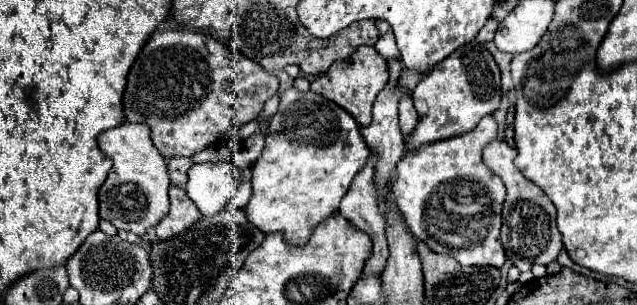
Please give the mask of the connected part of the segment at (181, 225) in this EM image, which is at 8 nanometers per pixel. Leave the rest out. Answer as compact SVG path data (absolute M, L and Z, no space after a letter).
M170 185L170 211L162 221L156 225L156 233L160 239L170 239L174 235L184 233L188 227L192 227L202 213L198 207L188 199L186 191L182 187Z

